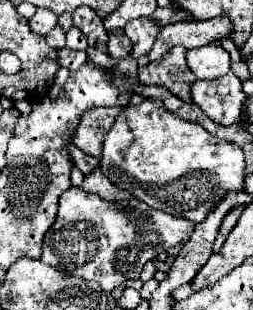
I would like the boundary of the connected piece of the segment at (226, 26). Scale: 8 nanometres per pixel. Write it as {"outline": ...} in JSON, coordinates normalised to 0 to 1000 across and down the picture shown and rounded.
{"outline":[[[846,55],[822,68],[727,68],[648,81],[593,177],[593,197],[632,190],[656,165],[696,145],[727,145],[735,158],[775,158],[854,126],[901,126],[917,113],[917,68],[901,55]]]}

